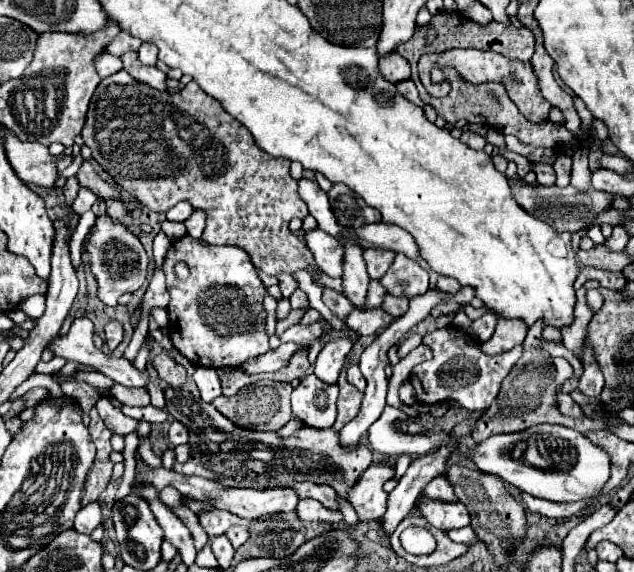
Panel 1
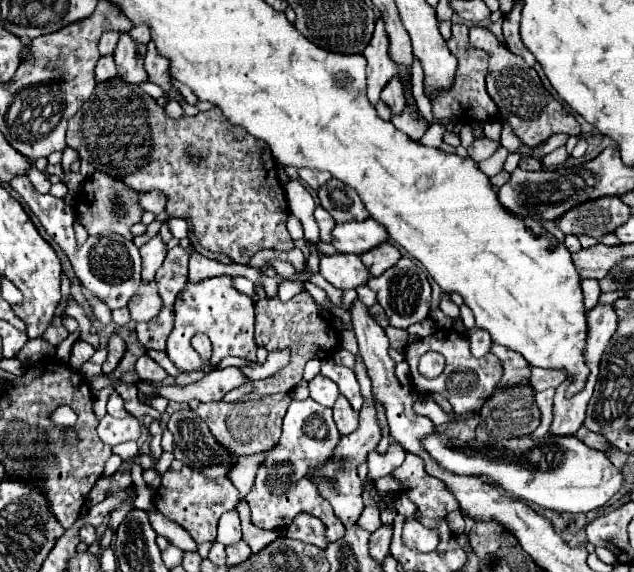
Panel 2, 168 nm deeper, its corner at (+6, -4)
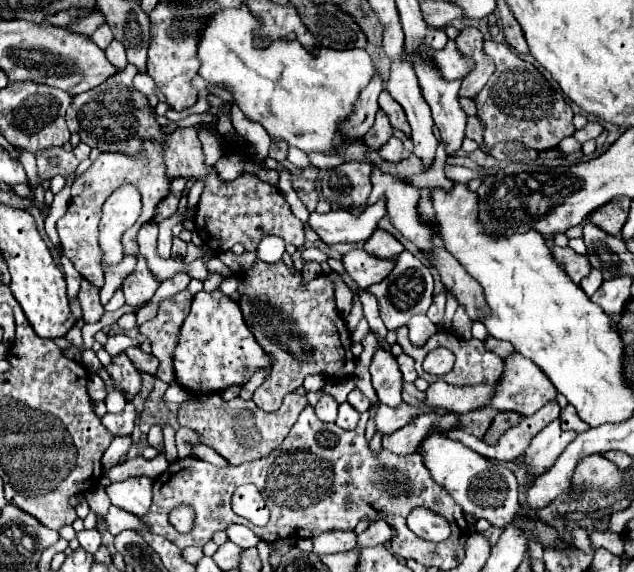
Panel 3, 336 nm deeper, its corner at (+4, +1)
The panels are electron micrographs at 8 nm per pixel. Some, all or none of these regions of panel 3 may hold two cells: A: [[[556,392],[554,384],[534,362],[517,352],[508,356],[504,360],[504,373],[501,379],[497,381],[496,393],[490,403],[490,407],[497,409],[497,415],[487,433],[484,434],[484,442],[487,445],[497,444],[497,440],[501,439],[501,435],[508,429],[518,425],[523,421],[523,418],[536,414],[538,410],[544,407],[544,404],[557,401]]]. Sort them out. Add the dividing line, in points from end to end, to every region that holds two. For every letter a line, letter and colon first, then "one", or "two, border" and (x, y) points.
A: two, border (497, 412), (513, 411), (523, 417)

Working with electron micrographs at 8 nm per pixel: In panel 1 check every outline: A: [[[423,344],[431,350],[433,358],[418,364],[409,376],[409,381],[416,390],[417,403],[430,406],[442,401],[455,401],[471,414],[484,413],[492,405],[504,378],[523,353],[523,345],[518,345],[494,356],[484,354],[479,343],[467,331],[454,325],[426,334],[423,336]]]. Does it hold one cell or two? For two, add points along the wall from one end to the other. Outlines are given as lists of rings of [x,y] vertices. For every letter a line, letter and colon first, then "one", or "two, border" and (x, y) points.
A: one

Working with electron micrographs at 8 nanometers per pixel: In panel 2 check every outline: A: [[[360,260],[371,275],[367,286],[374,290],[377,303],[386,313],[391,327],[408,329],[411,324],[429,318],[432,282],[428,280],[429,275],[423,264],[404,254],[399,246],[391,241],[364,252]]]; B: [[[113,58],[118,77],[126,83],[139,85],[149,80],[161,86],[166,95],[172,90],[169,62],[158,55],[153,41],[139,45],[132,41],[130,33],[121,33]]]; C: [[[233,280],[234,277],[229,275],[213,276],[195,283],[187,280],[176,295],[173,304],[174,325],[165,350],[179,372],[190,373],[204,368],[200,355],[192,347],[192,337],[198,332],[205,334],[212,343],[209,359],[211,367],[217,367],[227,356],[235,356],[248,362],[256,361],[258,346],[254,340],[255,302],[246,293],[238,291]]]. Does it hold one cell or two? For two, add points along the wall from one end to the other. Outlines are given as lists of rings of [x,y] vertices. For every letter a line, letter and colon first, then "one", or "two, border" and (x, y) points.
A: two, border (404, 254), (382, 273), (371, 277)
B: two, border (147, 45), (142, 67), (149, 79)
C: one

